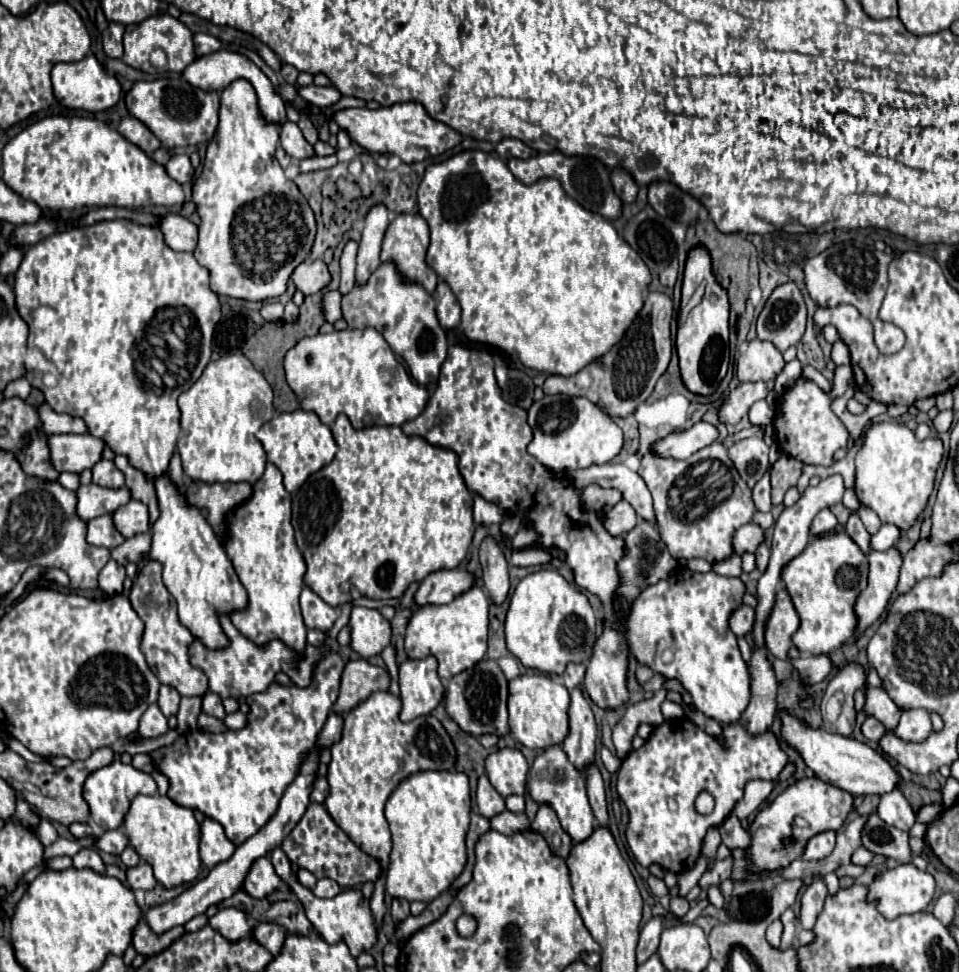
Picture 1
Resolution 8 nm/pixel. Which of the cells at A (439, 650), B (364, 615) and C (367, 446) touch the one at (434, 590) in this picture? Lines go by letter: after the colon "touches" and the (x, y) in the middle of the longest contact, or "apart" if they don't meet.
A: touches (452, 599)
B: apart
C: touches (440, 569)

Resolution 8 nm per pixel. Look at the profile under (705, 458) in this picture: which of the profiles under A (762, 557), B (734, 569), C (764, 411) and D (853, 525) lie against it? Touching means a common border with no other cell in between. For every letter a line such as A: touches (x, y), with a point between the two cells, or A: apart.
A: apart
B: touches (724, 559)
C: apart
D: apart

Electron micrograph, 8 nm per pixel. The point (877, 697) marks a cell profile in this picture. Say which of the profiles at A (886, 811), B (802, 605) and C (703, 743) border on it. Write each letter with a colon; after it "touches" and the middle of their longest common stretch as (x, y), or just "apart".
A: apart
B: apart
C: apart

